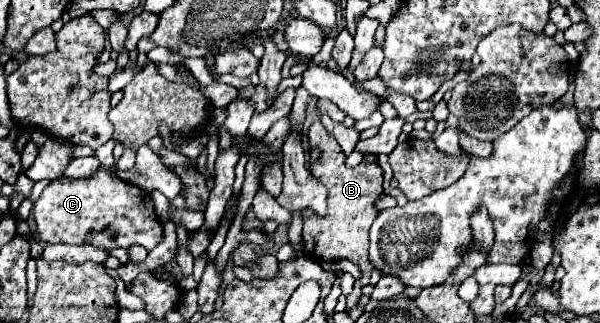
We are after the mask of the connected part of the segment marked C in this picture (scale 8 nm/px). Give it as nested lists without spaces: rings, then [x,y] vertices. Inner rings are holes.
[[[103,167],[91,179],[61,177],[51,181],[51,185],[35,201],[33,219],[43,243],[91,243],[99,249],[141,245],[151,251],[165,237],[151,195],[133,183],[113,177]]]

